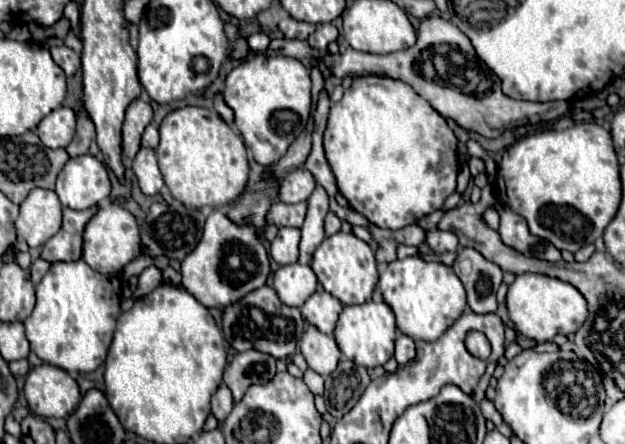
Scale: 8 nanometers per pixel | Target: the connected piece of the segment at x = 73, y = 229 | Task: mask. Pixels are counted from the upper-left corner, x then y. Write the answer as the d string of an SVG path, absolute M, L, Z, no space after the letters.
M97 205L87 211L63 209L63 227L55 233L41 249L41 259L49 263L57 261L79 261L83 247L83 229L87 221L97 213Z

